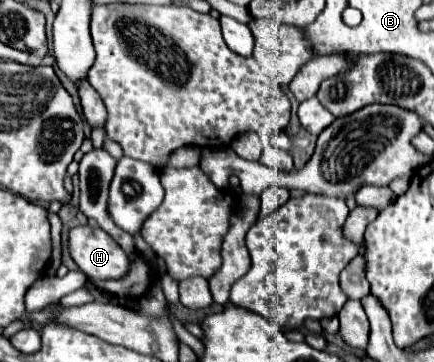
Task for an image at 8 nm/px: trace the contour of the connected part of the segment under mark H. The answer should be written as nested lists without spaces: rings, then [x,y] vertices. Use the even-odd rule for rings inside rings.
[[[87,225],[71,229],[69,251],[89,279],[123,279],[129,273],[129,255],[103,229],[91,229]]]

